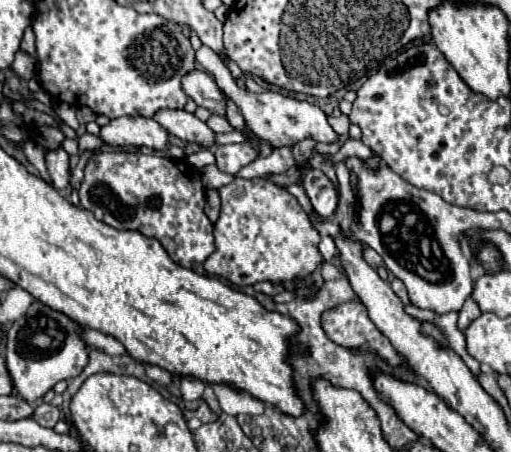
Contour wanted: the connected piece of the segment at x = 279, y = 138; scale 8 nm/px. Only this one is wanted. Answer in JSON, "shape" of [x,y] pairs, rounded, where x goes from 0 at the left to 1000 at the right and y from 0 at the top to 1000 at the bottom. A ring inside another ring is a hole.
{"shape":[[[395,102],[387,111],[387,128],[384,128],[403,159],[419,164],[419,177],[427,186],[427,195],[446,208],[466,239],[474,243],[477,261],[481,261],[481,283],[489,283],[509,310],[528,314],[536,327],[548,323],[571,323],[595,305],[614,305],[618,314],[654,314],[658,310],[658,292],[650,288],[650,279],[638,265],[638,252],[618,235],[607,230],[599,221],[575,221],[540,204],[517,204],[517,208],[497,208],[489,199],[477,199],[462,186],[462,177],[454,173],[454,164],[446,159],[446,150],[434,142],[434,133],[427,128],[427,119],[419,111],[411,111],[407,102]]]}

